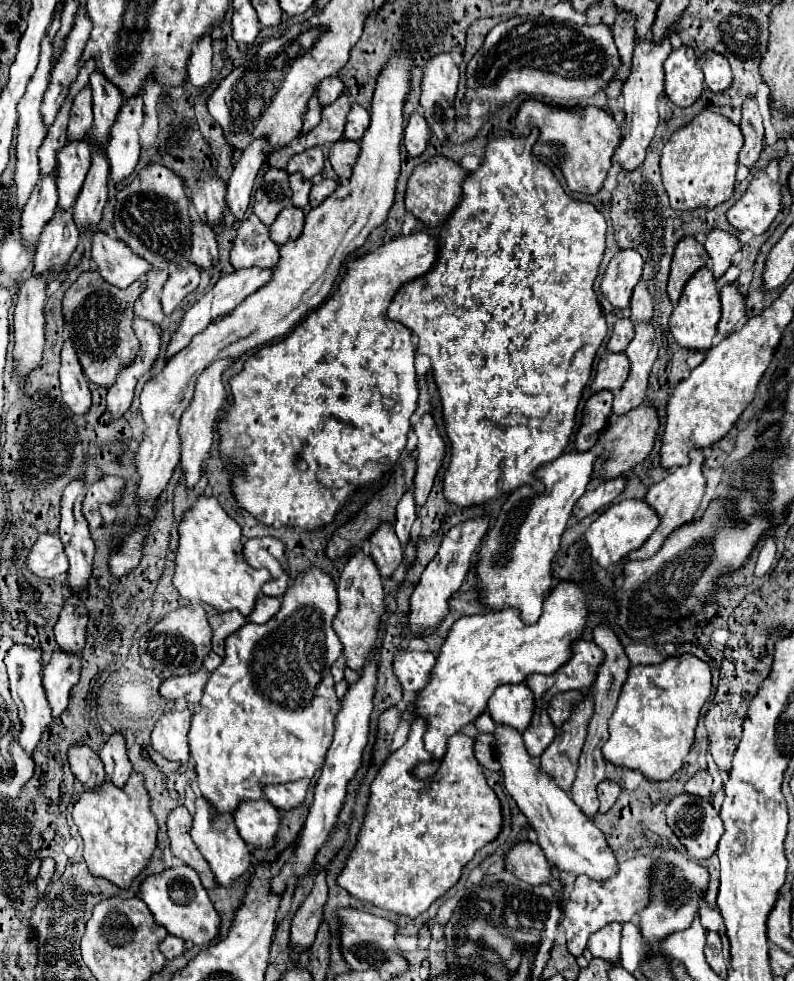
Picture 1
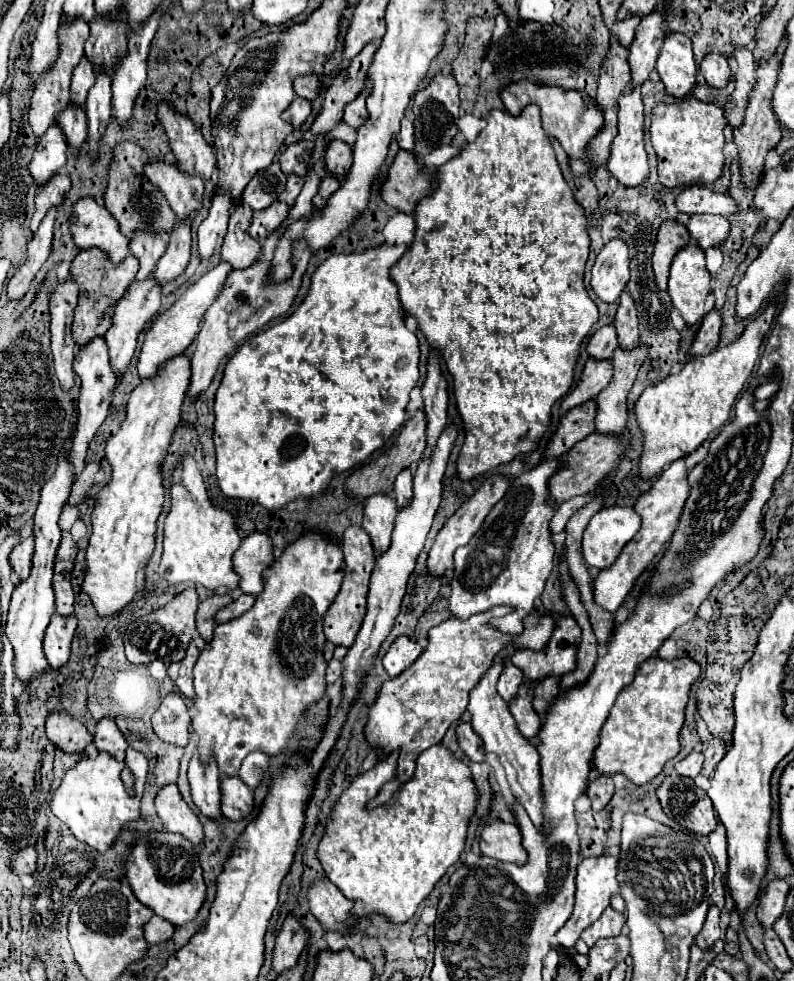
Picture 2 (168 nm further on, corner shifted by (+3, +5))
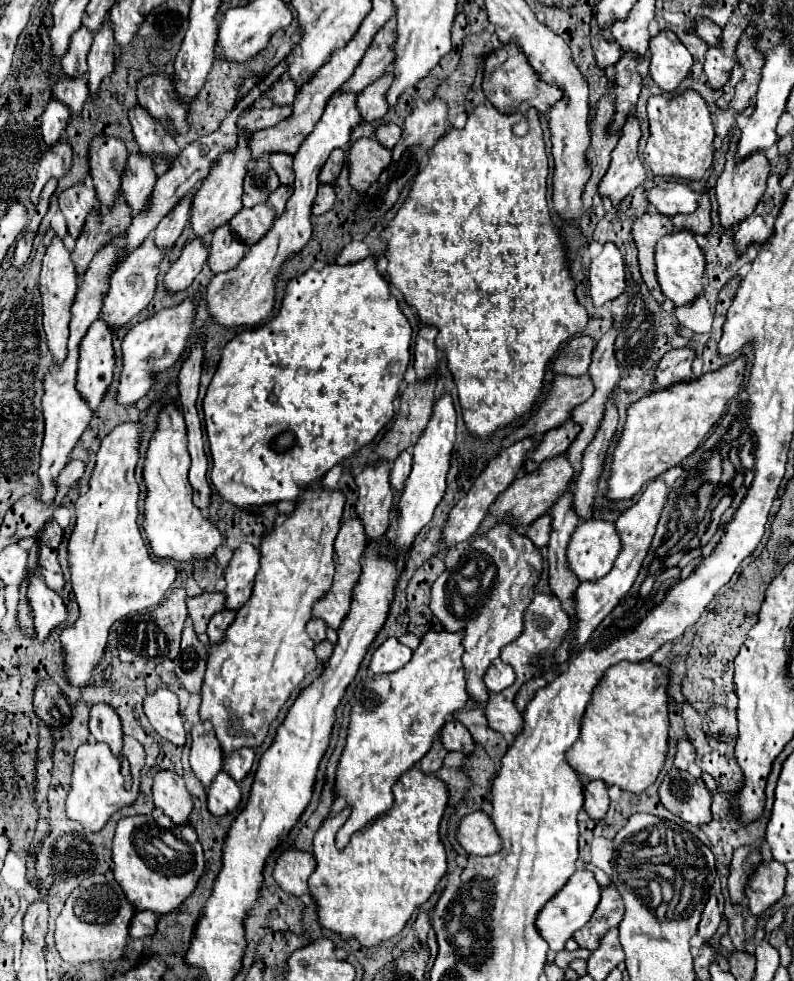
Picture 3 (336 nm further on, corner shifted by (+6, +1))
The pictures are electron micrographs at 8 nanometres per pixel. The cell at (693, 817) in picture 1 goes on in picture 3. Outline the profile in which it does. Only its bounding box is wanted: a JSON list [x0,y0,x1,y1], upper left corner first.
[659,770,711,826]

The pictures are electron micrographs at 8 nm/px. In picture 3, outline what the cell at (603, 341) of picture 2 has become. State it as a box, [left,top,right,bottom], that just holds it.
[551,336,595,376]

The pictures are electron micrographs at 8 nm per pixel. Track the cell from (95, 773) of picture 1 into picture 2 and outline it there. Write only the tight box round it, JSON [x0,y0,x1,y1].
[46,712,92,756]

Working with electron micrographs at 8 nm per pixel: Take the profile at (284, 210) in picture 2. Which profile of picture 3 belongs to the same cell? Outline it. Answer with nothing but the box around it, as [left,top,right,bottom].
[229,204,275,248]

